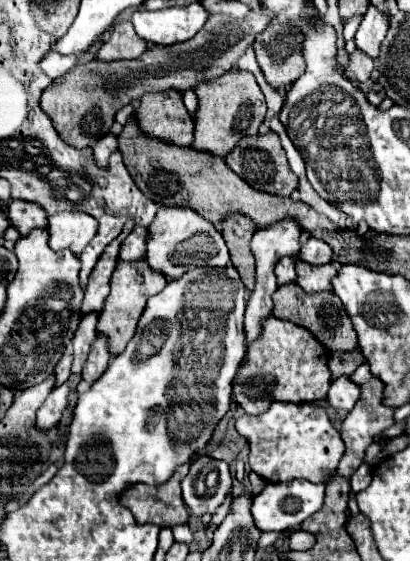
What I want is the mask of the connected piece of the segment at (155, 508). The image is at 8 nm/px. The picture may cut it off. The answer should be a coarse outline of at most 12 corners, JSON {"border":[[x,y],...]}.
{"border":[[180,466],[162,486],[130,486],[122,504],[138,522],[162,528],[186,524]]}

